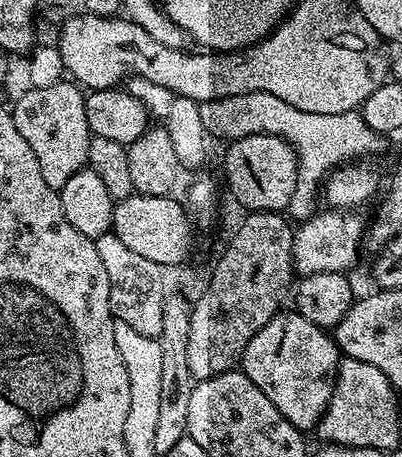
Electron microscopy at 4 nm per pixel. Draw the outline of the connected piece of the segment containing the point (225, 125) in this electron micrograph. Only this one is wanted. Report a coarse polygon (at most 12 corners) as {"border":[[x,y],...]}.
{"border":[[269,93],[200,103],[210,138],[277,135],[297,157],[304,222],[324,179],[381,152],[361,113],[304,113]]}

